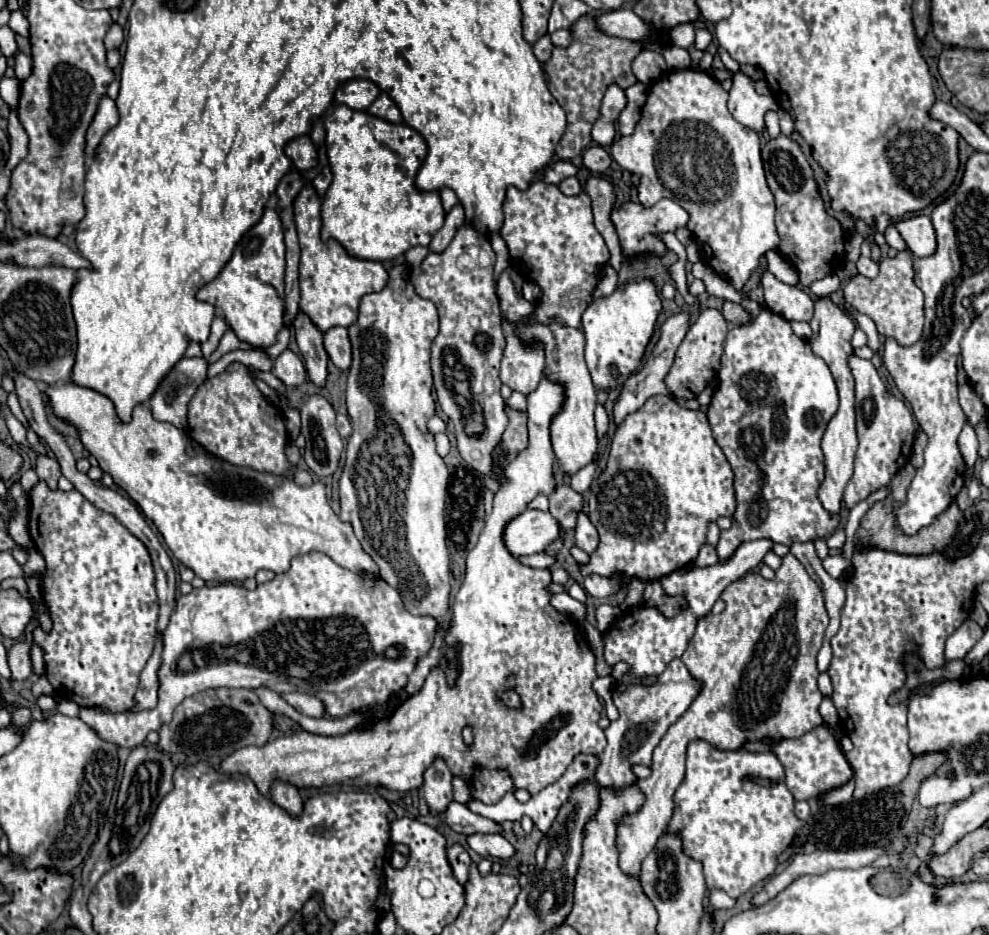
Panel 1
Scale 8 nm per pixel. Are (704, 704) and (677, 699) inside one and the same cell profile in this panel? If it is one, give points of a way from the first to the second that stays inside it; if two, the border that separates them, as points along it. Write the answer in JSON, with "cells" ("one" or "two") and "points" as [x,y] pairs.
{"cells":"two","points":[[670,726],[678,721],[678,718],[688,710],[690,704],[694,702],[696,696],[702,691],[702,682],[690,674]]}

